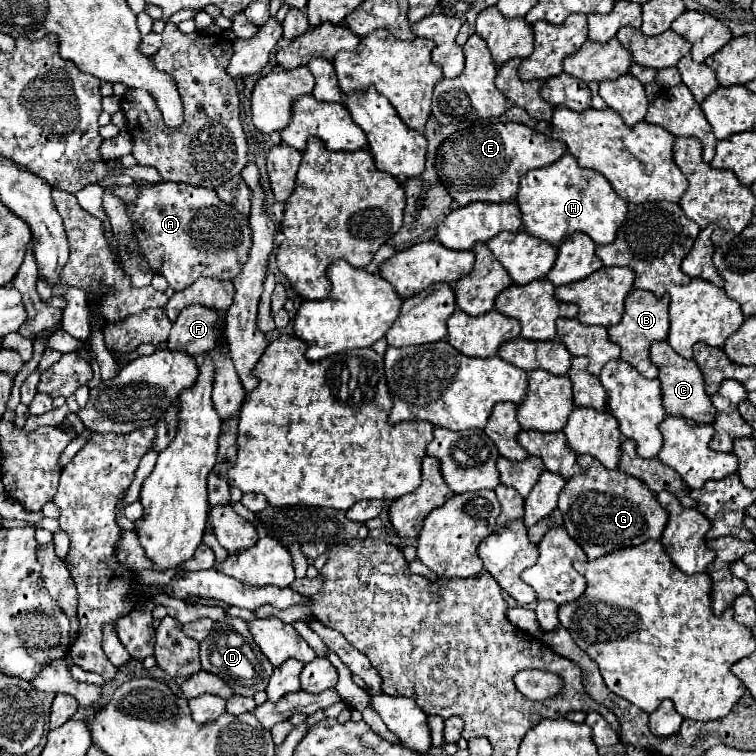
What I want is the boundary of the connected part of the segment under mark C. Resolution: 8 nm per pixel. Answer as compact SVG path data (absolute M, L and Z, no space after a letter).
M667 341L653 343L651 345L651 361L659 367L659 381L663 391L663 407L669 415L693 419L697 423L713 423L717 411L713 409L713 403L705 391L705 379L695 359L683 359L673 351L673 347Z

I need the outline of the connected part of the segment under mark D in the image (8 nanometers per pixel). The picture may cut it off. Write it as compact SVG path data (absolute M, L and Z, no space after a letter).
M223 617L221 621L215 621L215 629L211 629L211 633L199 645L203 669L227 681L233 687L235 695L253 697L257 691L265 691L273 667L267 657L263 657L259 645L255 645L249 631L249 623L245 619Z

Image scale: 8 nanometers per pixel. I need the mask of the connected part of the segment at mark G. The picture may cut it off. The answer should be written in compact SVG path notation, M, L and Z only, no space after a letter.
M579 455L577 461L585 467L585 473L567 481L559 495L559 511L563 513L567 533L581 545L589 561L663 535L667 511L659 505L643 481L623 473L621 469L605 469L591 455Z

